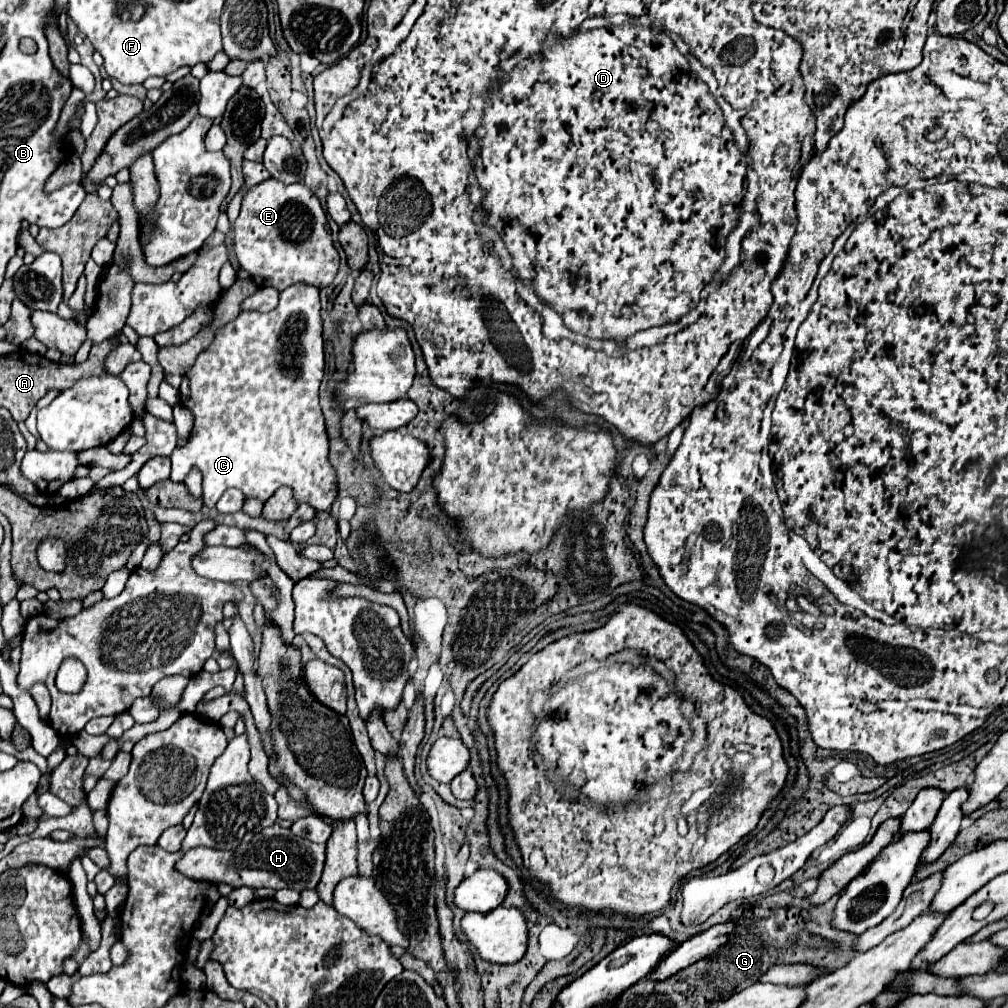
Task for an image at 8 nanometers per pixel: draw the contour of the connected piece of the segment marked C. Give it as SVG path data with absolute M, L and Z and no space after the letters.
M303 283L291 285L281 293L277 309L269 313L243 311L237 319L217 329L213 343L183 375L183 383L179 387L181 405L195 413L195 425L187 445L171 453L171 481L181 483L191 467L197 465L203 471L203 503L207 507L215 507L225 489L231 487L241 489L245 497L267 501L281 485L287 485L293 489L299 503L307 501L317 511L329 511L339 489L335 467L329 463L329 435L325 431L325 421L319 407L323 367L325 363L317 287Z

